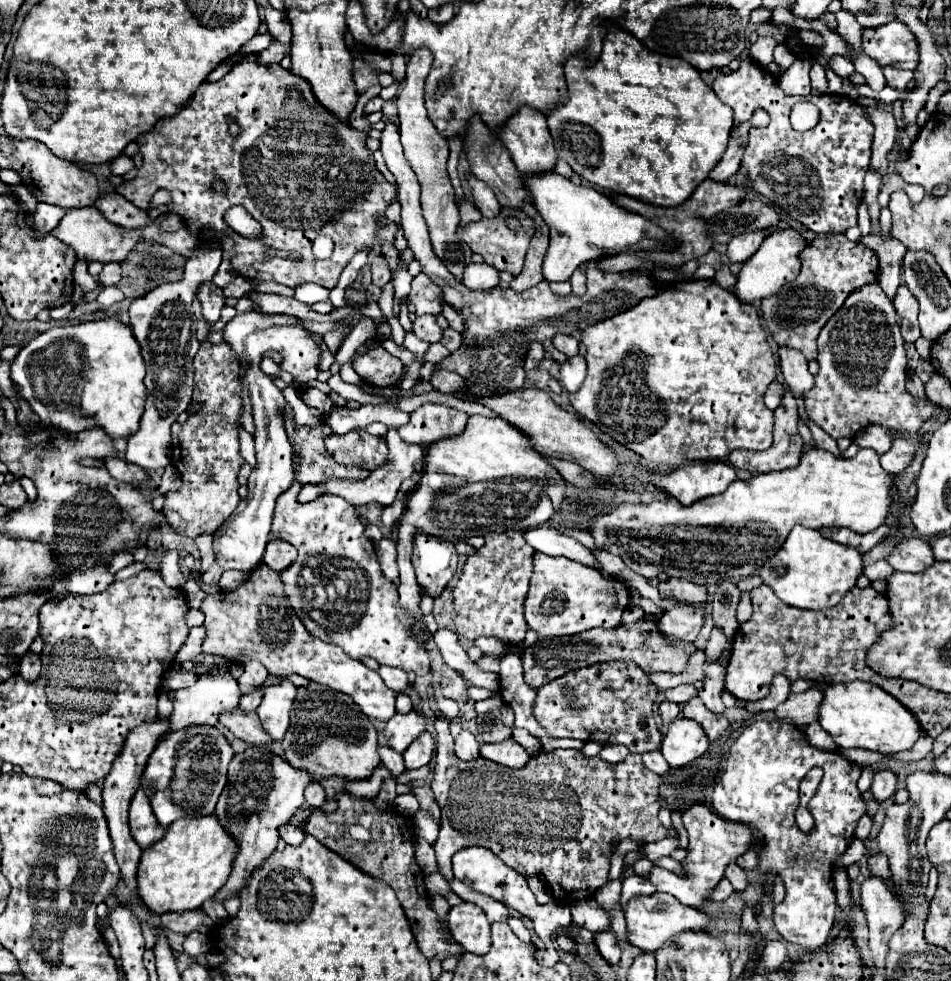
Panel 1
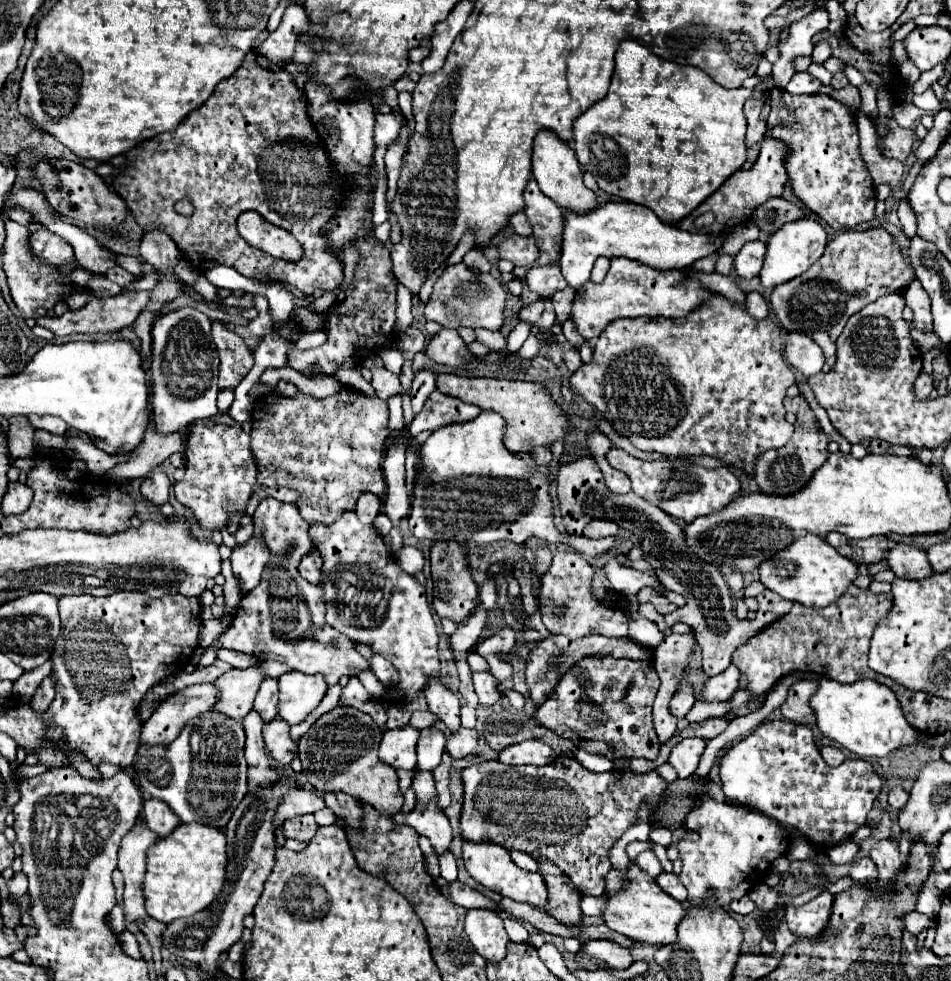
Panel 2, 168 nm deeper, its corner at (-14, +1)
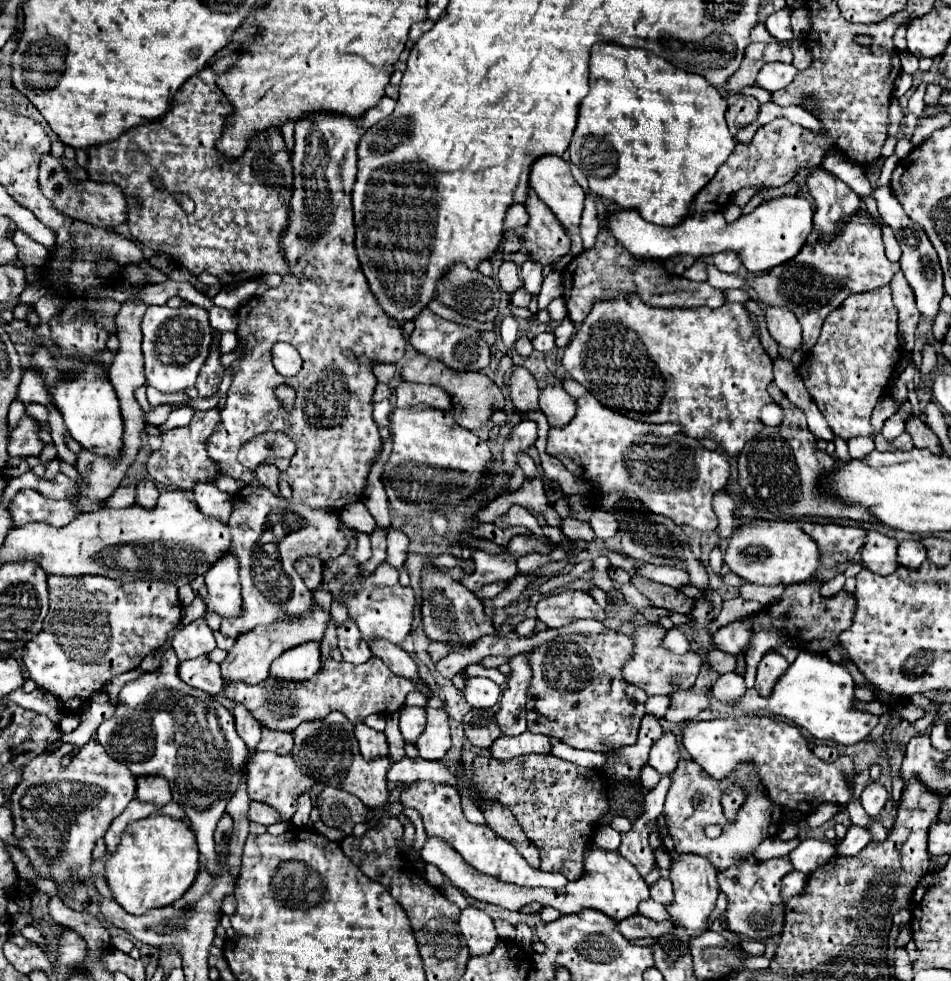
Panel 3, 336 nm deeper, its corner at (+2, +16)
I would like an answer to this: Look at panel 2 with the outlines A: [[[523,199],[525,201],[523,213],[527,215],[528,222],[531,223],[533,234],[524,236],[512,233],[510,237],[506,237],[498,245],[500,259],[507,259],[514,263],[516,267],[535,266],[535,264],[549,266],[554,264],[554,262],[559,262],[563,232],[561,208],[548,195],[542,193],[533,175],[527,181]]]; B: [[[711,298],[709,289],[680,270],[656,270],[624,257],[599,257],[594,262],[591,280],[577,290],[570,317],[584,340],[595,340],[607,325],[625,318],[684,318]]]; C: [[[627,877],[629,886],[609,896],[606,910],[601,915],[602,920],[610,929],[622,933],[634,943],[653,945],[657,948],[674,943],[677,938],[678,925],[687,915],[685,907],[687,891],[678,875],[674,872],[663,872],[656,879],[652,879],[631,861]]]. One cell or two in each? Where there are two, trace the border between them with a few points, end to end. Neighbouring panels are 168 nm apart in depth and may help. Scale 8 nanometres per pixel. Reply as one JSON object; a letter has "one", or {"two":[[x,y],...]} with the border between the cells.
{"A":{"two":[[533,233],[540,252],[536,260],[537,263]]},"B":{"two":[[609,259],[609,267],[604,278],[598,283],[589,281]]},"C":{"two":[[655,879],[655,882],[663,890],[684,904]]}}

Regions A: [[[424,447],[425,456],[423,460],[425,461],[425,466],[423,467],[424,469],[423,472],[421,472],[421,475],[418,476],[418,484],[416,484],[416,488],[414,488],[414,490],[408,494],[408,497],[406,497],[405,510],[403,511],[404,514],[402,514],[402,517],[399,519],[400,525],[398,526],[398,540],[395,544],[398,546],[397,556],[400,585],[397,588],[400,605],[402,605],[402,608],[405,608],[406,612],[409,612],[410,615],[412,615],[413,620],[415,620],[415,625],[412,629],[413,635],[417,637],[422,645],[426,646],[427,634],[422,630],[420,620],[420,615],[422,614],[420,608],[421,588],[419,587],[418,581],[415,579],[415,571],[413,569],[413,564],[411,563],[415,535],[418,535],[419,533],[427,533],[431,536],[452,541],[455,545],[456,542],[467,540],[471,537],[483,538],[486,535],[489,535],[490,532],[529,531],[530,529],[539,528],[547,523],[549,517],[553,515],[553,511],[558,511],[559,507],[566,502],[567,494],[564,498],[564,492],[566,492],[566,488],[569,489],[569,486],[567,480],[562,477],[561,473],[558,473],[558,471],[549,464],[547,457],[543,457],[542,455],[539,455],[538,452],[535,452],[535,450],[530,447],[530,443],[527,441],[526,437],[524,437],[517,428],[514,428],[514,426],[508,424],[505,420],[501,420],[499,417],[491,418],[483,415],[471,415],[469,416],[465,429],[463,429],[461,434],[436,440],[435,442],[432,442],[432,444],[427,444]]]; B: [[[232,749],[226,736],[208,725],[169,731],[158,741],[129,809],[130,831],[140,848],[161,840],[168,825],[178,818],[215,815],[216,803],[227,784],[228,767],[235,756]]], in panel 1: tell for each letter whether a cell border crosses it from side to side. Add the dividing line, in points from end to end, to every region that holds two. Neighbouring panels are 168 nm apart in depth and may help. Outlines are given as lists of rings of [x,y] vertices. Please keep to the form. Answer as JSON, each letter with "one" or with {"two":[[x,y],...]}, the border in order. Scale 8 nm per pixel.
{"A":"one","B":{"two":[[141,787],[155,818],[165,828]]}}

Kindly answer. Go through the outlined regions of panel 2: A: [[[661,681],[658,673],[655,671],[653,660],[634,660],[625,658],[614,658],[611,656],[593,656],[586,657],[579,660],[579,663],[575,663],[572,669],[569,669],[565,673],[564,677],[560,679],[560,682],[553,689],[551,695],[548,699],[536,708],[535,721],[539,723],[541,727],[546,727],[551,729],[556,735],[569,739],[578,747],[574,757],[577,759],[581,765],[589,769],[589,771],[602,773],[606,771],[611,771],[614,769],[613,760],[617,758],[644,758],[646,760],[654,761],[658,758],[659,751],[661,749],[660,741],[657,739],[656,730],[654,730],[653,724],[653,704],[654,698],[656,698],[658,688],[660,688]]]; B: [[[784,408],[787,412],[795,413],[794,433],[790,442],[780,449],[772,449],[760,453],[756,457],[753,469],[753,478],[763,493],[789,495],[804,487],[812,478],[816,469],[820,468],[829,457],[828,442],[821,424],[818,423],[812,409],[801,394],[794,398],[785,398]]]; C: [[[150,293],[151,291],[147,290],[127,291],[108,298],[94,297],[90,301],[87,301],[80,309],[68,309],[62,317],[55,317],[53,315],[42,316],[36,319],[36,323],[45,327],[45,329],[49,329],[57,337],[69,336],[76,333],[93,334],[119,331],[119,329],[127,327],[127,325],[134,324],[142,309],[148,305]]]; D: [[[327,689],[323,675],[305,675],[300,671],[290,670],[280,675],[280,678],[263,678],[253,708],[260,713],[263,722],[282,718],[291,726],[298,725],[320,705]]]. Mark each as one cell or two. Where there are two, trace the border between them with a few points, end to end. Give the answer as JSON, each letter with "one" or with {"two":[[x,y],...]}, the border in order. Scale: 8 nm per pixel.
{"A":{"two":[[578,748],[580,747],[590,753],[602,754],[612,760]]},"B":"one","C":"one","D":{"two":[[278,678],[276,710],[279,717]]}}

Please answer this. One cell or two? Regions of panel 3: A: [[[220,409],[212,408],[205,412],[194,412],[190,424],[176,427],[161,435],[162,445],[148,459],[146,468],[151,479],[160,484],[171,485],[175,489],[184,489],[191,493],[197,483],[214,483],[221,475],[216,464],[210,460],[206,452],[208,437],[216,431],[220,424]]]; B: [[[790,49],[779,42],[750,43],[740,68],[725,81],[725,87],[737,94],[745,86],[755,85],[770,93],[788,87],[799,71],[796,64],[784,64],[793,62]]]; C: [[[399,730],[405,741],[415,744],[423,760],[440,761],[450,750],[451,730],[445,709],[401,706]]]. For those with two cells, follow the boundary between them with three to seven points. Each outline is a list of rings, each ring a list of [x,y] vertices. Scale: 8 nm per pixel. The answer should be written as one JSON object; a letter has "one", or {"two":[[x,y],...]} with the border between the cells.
{"A":"one","B":{"two":[[783,63],[781,61],[767,63],[755,75],[755,84]]},"C":{"two":[[425,708],[426,723],[416,738],[415,743]]}}

